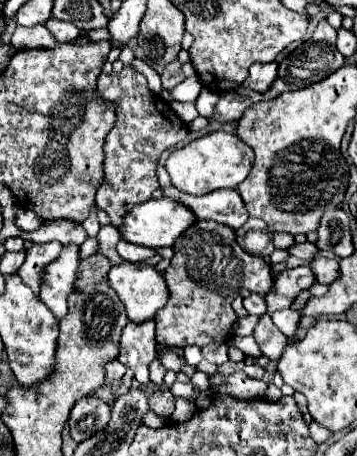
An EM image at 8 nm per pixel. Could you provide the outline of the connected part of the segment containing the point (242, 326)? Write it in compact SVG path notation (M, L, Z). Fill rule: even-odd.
M248 315L238 319L233 326L233 334L240 337L252 335L259 318L257 315Z

